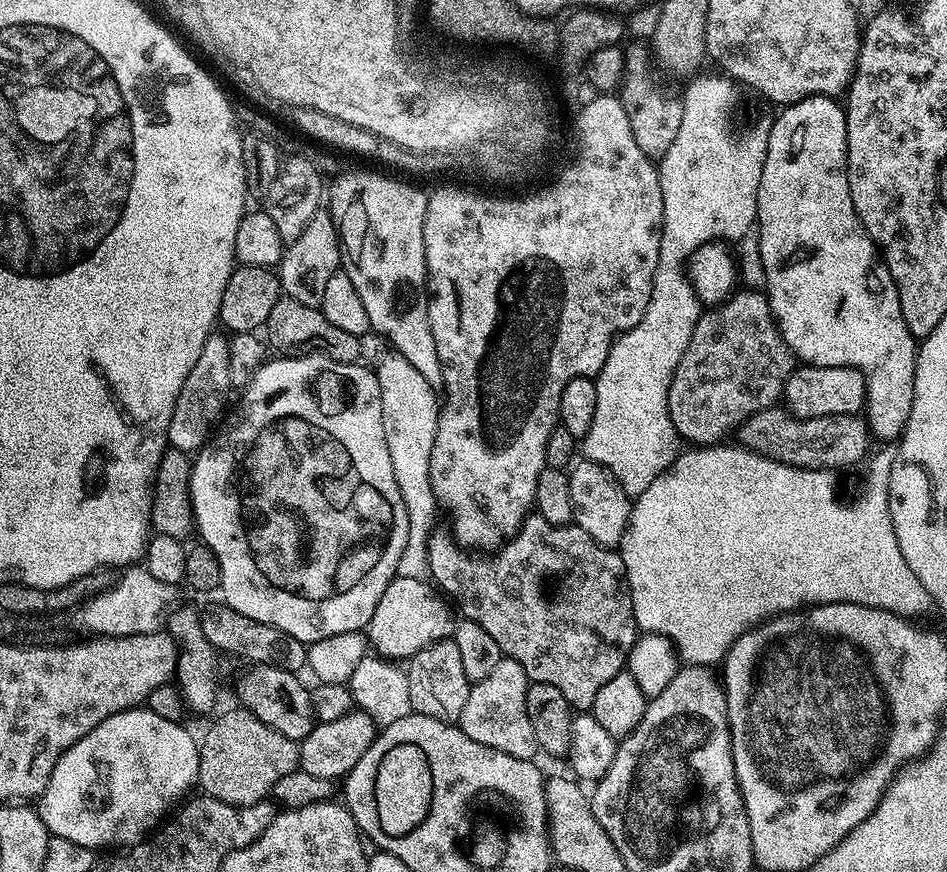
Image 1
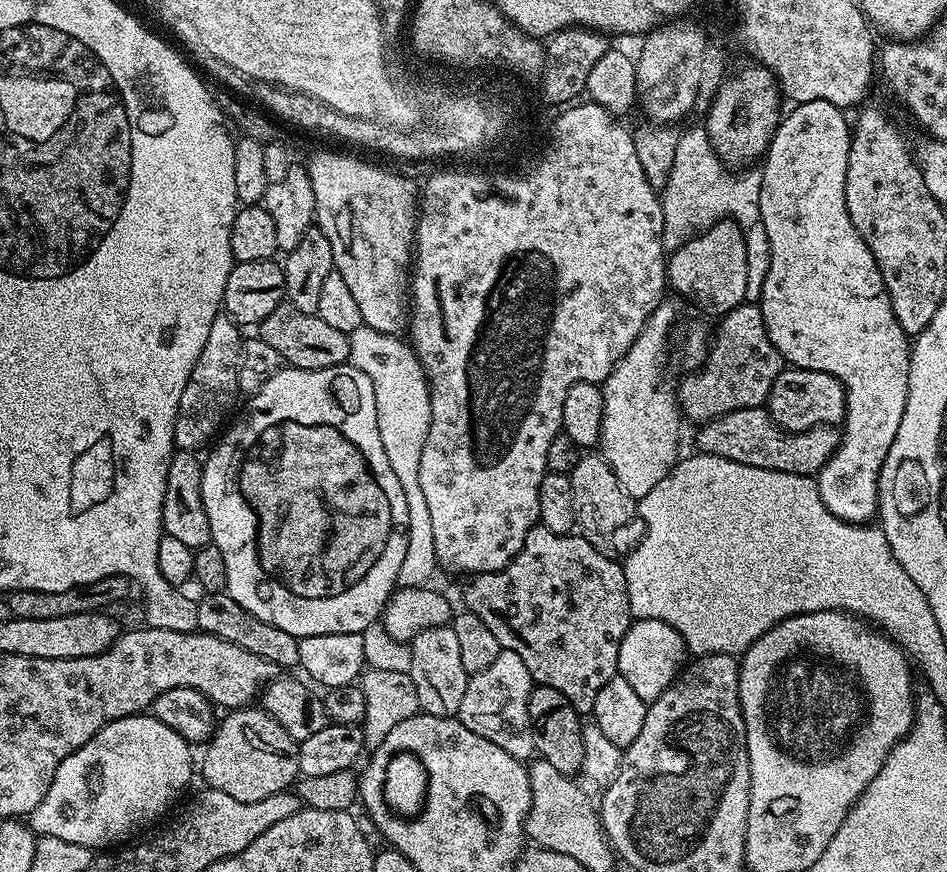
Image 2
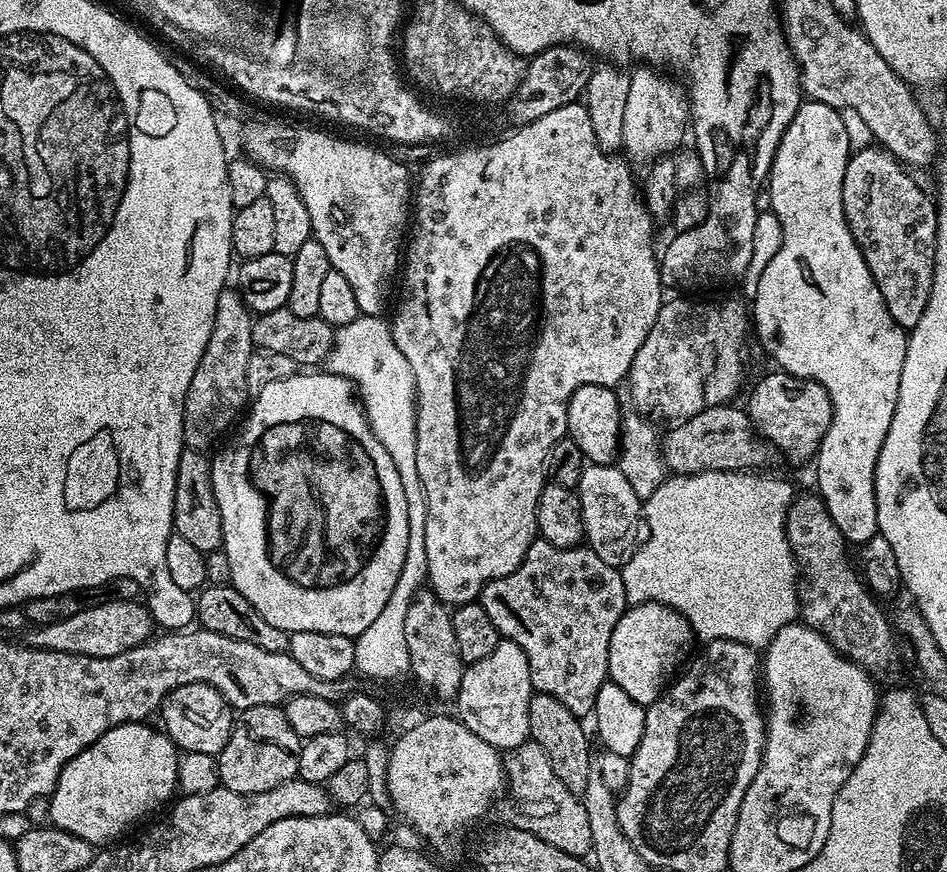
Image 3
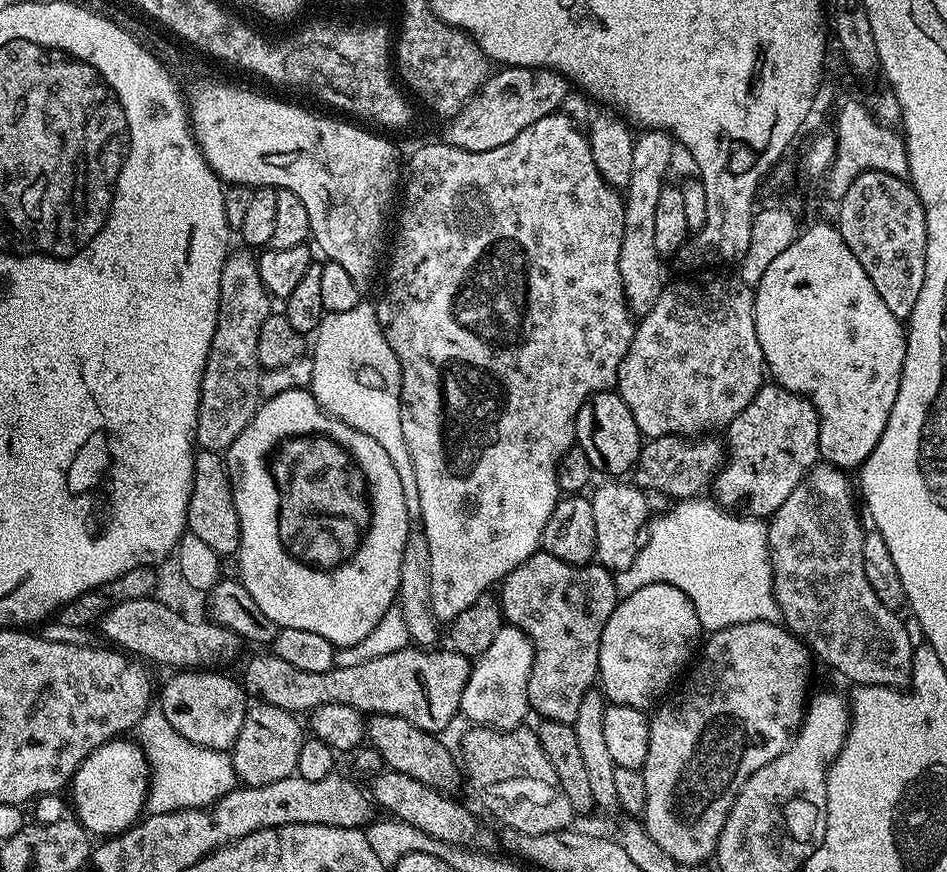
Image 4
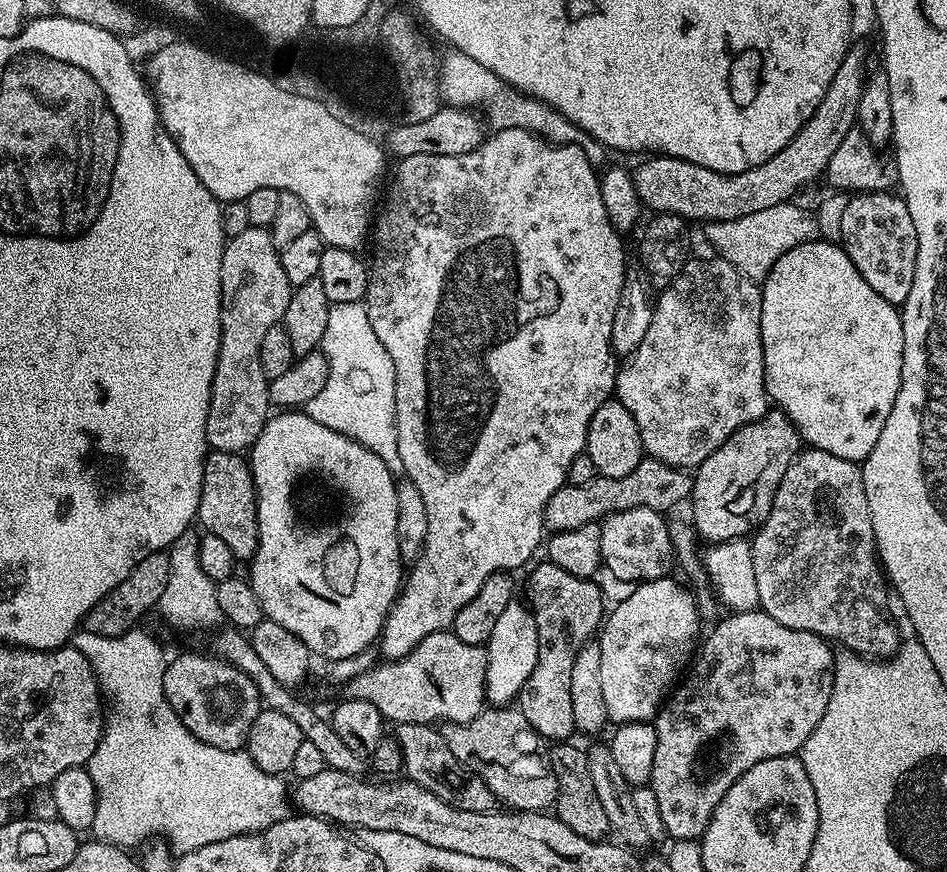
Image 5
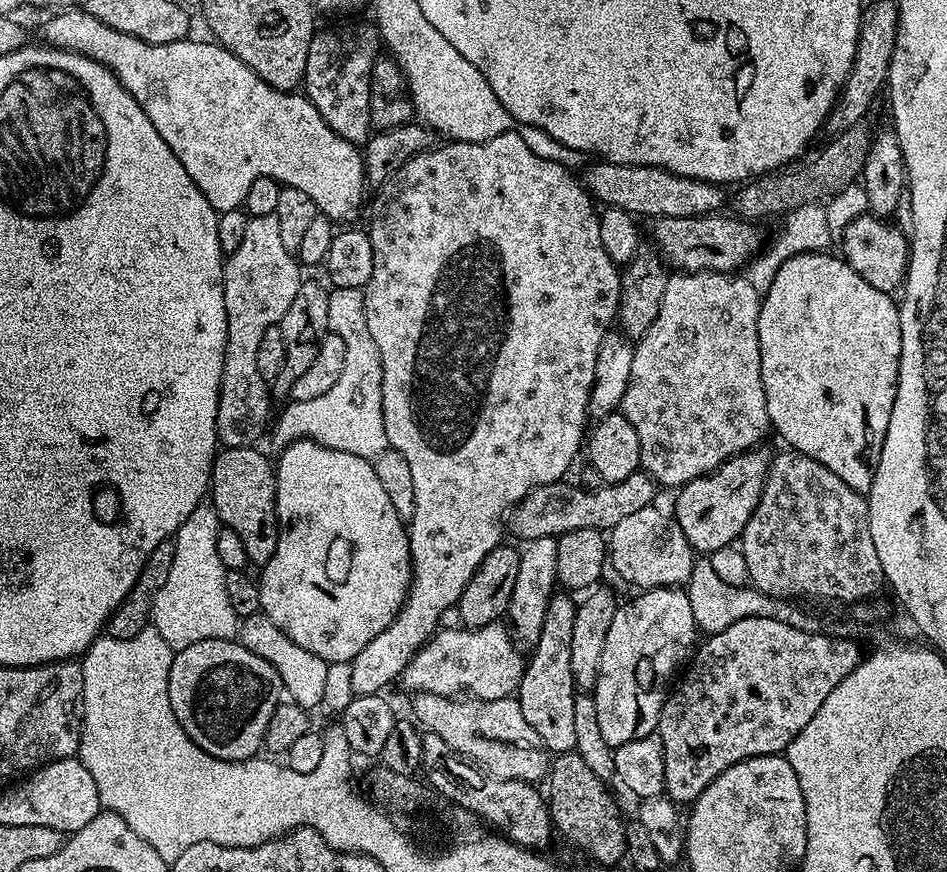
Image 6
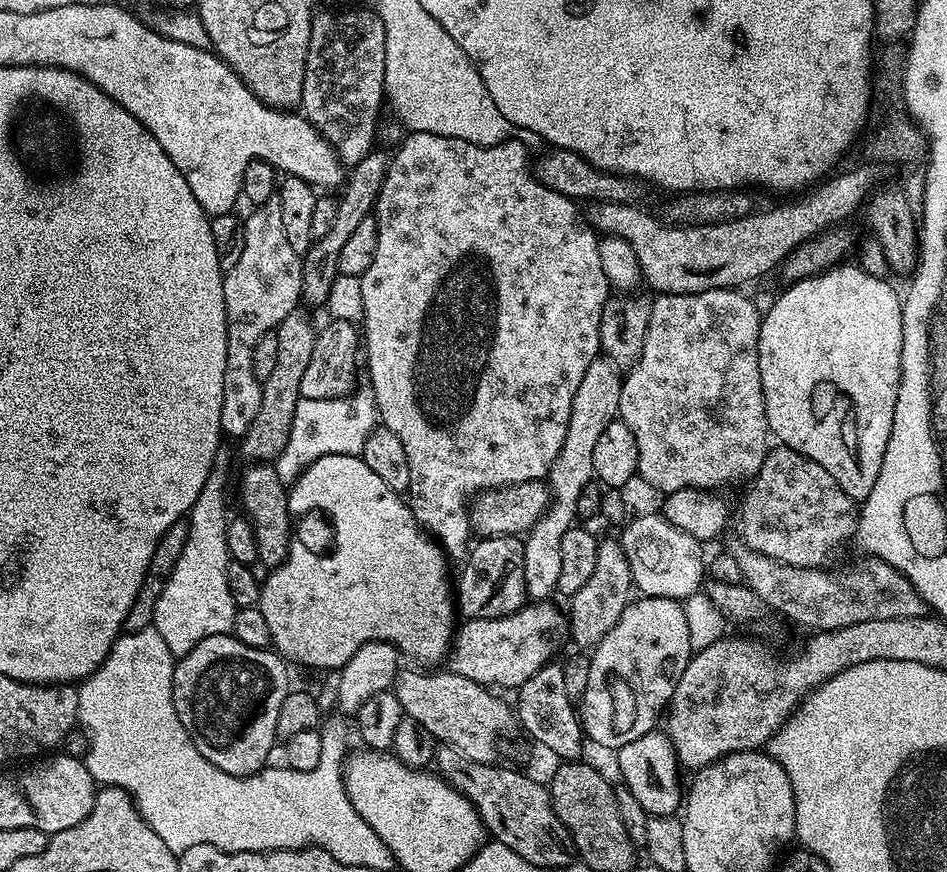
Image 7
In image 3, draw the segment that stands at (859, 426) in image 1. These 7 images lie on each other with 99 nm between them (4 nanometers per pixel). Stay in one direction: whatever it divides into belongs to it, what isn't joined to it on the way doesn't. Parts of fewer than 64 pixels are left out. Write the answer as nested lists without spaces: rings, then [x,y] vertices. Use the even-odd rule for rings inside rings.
[[[731,403],[714,404],[703,408],[696,416],[677,423],[662,436],[662,451],[664,453],[664,466],[669,473],[677,476],[689,476],[699,472],[743,472],[745,470],[760,470],[768,460],[770,445],[761,438],[752,427],[752,420],[743,407],[732,408]]]

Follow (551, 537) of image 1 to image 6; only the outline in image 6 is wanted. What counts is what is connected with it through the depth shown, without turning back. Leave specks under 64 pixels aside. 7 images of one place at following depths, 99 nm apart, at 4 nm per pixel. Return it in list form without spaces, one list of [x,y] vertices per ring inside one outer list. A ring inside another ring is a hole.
[[[553,595],[544,615],[538,642],[531,649],[532,656],[530,652],[527,657],[518,689],[522,715],[526,717],[526,722],[530,722],[534,734],[538,734],[540,743],[552,754],[570,752],[576,747],[574,702],[578,689],[570,670],[570,642],[574,638],[576,605],[577,601],[571,595]]]

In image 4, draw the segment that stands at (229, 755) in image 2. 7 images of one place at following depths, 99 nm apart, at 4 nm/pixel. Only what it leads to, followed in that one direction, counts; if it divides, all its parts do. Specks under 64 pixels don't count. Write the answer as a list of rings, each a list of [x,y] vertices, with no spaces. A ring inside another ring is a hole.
[[[256,702],[251,705],[242,718],[242,730],[230,749],[232,765],[237,781],[241,785],[253,788],[278,782],[278,778],[293,775],[298,766],[298,750],[302,750],[306,739],[305,729],[293,713],[282,710],[273,704]],[[301,728],[301,729],[300,729]]]

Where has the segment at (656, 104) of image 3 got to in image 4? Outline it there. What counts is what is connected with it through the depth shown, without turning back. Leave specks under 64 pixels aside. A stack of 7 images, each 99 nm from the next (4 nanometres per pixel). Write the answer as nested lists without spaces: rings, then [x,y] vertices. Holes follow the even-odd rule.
[[[644,130],[633,139],[634,164],[630,166],[630,182],[622,196],[624,234],[618,254],[618,268],[622,274],[622,290],[628,311],[636,318],[643,318],[647,312],[654,310],[654,302],[658,302],[666,283],[665,261],[658,246],[654,246],[654,217],[658,207],[658,194],[666,186],[664,175],[672,164],[675,152],[678,152],[677,145],[667,132]]]

